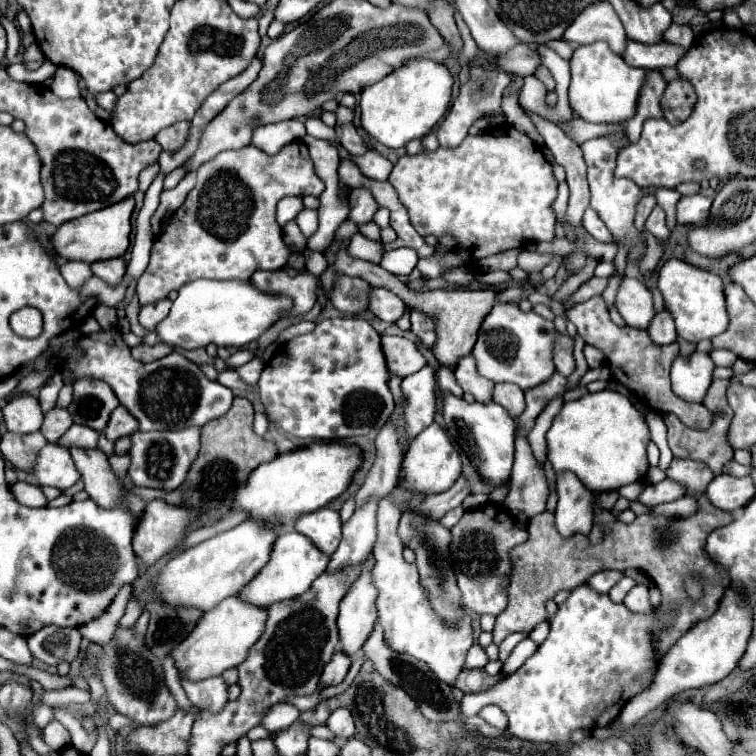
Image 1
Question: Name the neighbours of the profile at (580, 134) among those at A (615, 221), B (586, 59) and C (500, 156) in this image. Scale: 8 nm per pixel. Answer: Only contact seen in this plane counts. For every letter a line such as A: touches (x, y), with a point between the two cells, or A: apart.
A: touches (594, 137)
B: touches (597, 123)
C: apart

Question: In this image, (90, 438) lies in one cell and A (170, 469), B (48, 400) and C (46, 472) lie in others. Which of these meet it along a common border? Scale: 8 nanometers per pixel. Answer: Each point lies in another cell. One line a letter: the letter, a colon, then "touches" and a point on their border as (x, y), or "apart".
A: apart
B: apart
C: touches (62, 445)

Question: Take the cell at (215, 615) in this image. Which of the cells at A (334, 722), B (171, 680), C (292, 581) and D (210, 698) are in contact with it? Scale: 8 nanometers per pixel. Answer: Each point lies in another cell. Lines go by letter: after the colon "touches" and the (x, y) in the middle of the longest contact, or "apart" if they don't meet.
A: apart
B: touches (175, 664)
C: touches (251, 603)
D: touches (198, 679)

